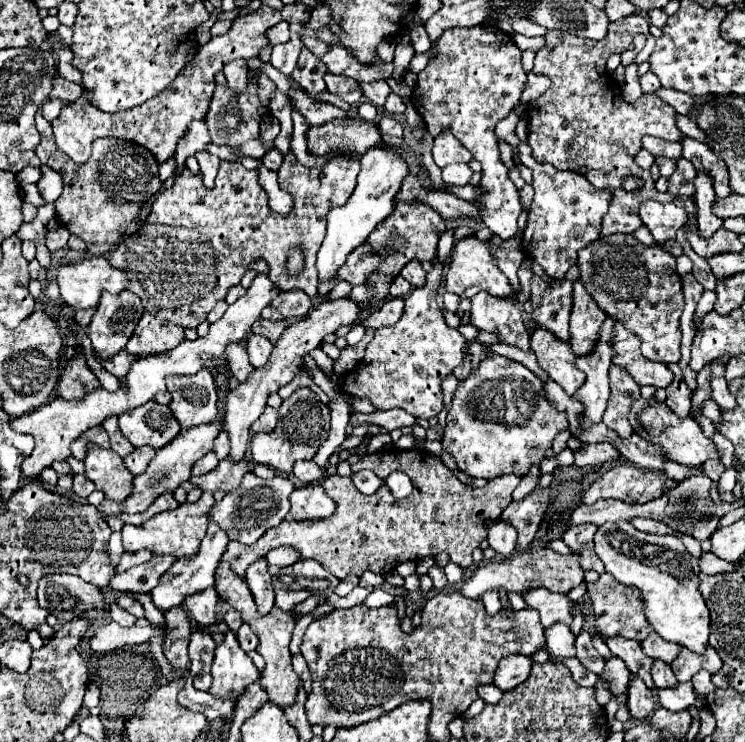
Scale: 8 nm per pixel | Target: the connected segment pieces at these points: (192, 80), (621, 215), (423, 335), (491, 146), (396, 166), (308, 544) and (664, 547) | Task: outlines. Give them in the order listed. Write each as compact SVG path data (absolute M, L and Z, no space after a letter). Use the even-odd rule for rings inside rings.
M303 3L283 5L281 9L261 7L245 17L237 17L233 21L233 27L225 35L211 37L209 43L199 47L193 61L189 61L181 69L181 73L165 89L165 93L159 93L157 97L153 97L153 101L145 101L145 105L141 105L137 109L125 109L121 113L105 113L91 103L93 91L83 91L83 97L77 99L73 105L63 107L61 115L51 123L57 147L63 153L67 153L77 165L83 165L91 157L91 145L95 139L119 137L119 139L133 141L133 143L145 147L149 153L153 153L153 157L157 159L159 165L165 163L167 159L171 159L175 155L175 147L177 147L179 139L187 133L189 125L193 121L205 119L205 115L209 111L211 95L215 89L215 75L223 69L223 65L229 61L235 61L235 59L249 61L249 59L259 57L261 49L269 45L265 31L269 27L277 25L279 21L285 19L289 23L301 23L301 21L309 21L309 17L311 17L311 11Z
M627 15L611 23L607 37L601 41L573 37L557 29L547 31L547 45L537 51L533 73L547 75L551 87L527 105L527 141L533 149L533 159L551 163L555 169L583 173L596 189L611 193L609 211L603 215L601 223L603 237L613 233L633 233L640 228L643 223L637 211L643 201L655 199L659 203L669 203L675 199L669 193L659 193L649 171L633 161L633 155L641 149L643 135L655 135L671 142L678 142L684 136L675 125L675 109L663 103L657 95L645 95L635 103L625 103L621 99L619 83L605 73L609 55L629 49L635 33L649 35L649 23L641 15ZM629 175L641 177L643 187L637 191L625 191L623 181Z
M437 265L426 275L426 283L423 287L413 289L407 297L405 297L405 311L401 315L401 319L393 325L393 327L385 327L385 329L377 329L373 341L367 345L365 351L365 359L361 361L361 365L353 371L349 371L345 375L345 379L341 377L341 391L345 389L349 395L355 397L367 397L377 409L393 409L393 407L401 407L407 413L421 417L421 419L431 419L437 417L443 409L443 379L447 375L451 375L451 371L463 363L465 359L465 337L457 331L451 329L439 307L437 307L436 294L441 283L441 267Z
M495 25L447 29L431 43L431 49L435 51L435 57L431 57L427 67L417 75L413 107L425 119L433 137L437 137L441 129L451 129L473 157L481 161L481 187L487 193L477 201L485 207L483 223L501 239L509 239L517 233L517 217L523 207L519 193L507 175L507 167L499 159L499 141L493 129L519 103L521 89L527 81L521 65L521 49Z
M369 149L361 157L361 173L357 177L357 187L343 207L333 207L327 213L327 235L317 251L317 273L321 283L329 283L337 277L339 267L347 261L347 255L359 247L377 225L393 213L393 197L401 187L403 177L409 173L407 163L401 161L391 149Z
M425 449L377 451L351 465L353 473L361 469L371 469L379 479L387 479L393 471L405 471L413 481L413 493L407 499L395 499L383 483L377 493L363 495L357 493L351 477L335 473L323 480L325 493L337 503L337 513L329 521L283 521L267 529L255 545L229 541L223 561L227 561L239 577L245 577L245 569L253 561L259 561L275 547L289 545L295 547L303 559L315 559L339 579L345 579L349 573L361 577L367 569L385 575L403 561L435 557L441 551L447 551L453 563L467 569L473 563L473 549L487 537L485 523L501 517L503 509L511 503L513 489L521 481L517 475L501 475L481 489L471 489L463 485L439 457Z
M629 521L605 523L595 533L595 553L617 581L635 585L643 591L645 615L665 641L677 643L701 655L707 651L711 617L701 593L697 591L699 563L697 557L685 549L679 537L641 533Z

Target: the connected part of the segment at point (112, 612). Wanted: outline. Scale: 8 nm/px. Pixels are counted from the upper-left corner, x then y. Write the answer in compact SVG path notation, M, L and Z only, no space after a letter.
M111 603L111 605L109 605L109 617L111 617L115 623L123 625L123 627L131 627L131 625L137 623L137 617L131 615L129 611L121 609L117 603Z

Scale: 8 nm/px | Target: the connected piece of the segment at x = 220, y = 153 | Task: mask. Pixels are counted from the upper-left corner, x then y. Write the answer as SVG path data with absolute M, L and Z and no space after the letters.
M209 145L207 147L207 151L209 153L213 153L213 155L217 155L219 159L225 159L225 161L243 161L245 157L241 155L241 157L235 157L235 149L231 149L231 147L217 147L217 145Z

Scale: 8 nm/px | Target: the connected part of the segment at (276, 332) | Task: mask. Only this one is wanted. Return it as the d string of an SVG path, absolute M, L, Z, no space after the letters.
M260 317L252 325L252 332L267 337L272 344L275 344L281 336L281 333L283 333L289 325L299 323L299 321L303 321L303 319L307 319L307 317L285 317L285 319L281 319L281 321L270 321Z

